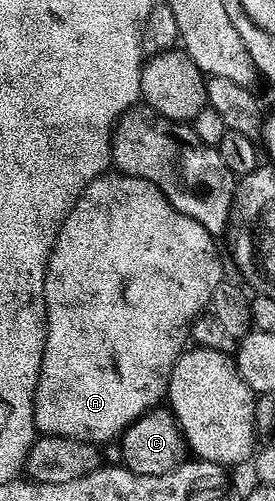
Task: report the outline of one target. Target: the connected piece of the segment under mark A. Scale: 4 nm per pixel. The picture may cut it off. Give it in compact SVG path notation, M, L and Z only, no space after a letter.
M107 173L86 186L63 221L46 266L46 344L40 361L38 384L34 390L34 426L42 435L59 435L65 439L103 445L109 439L117 440L141 415L146 411L153 411L166 399L166 386L170 384L172 369L190 339L190 327L209 308L216 285L224 282L222 263L218 260L218 247L214 243L215 236L210 235L208 229L200 225L200 221L192 221L192 217L180 213L180 209L172 206L168 197L164 197L164 193L160 193L160 189L152 185L152 181L121 173Z

